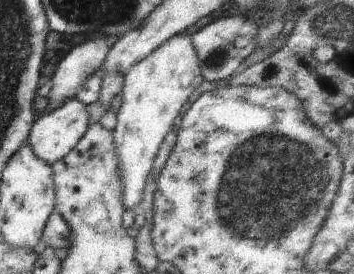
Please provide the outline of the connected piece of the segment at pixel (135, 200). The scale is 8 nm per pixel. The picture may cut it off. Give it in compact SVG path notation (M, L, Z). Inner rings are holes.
M187 31L173 35L155 47L152 53L134 63L123 78L120 93L122 102L112 135L123 181L123 206L125 211L140 211L146 178L152 171L162 140L173 127L174 118L193 99L197 94L197 87L203 82L191 36Z

